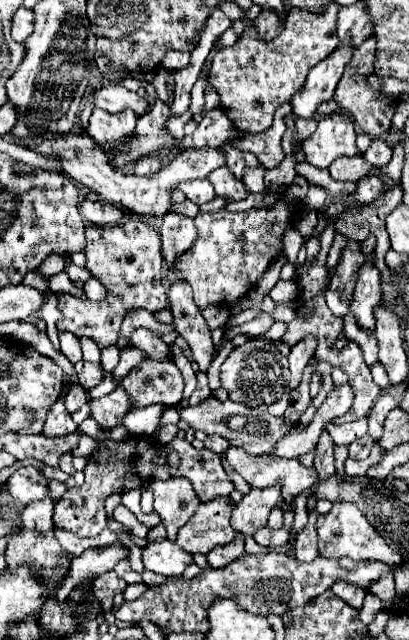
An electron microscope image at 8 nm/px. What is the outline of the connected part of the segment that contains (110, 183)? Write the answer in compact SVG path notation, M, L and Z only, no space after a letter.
M69 134L69 136L59 136L59 138L49 138L49 140L43 140L43 142L35 142L35 144L29 142L25 146L35 150L37 154L43 154L43 156L57 156L61 166L63 166L63 172L67 176L75 178L85 188L97 192L109 204L123 206L125 210L131 210L131 212L135 212L139 216L145 216L145 218L149 218L149 216L161 218L165 212L171 210L169 190L177 188L179 182L191 180L195 176L205 178L211 170L225 164L225 150L223 148L189 148L189 152L181 152L181 156L171 160L157 174L141 178L141 176L123 174L121 170L111 168L109 162L107 162L105 150L99 144L95 144L95 140L91 140L87 134Z

